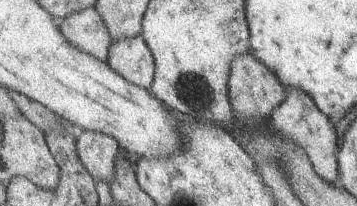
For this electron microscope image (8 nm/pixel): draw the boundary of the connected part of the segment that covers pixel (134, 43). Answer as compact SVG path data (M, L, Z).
M142 34L112 42L109 64L133 84L152 89L156 78L156 61Z

